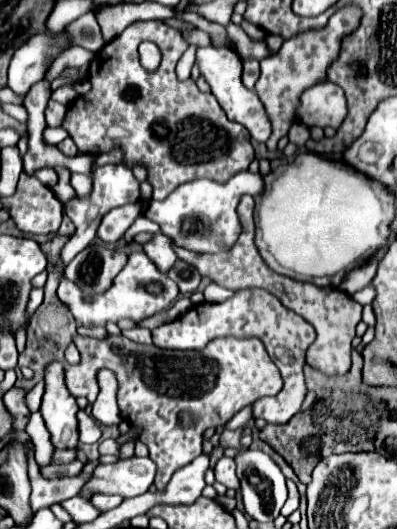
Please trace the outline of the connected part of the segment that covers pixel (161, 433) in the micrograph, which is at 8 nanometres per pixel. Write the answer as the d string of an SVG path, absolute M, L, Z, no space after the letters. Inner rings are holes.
M108 334L106 338L74 336L72 342L80 350L80 364L66 366L66 386L74 398L84 396L90 404L100 388L96 374L108 368L118 380L118 408L122 420L140 428L140 442L148 446L150 458L156 464L154 486L158 492L166 488L172 474L190 464L202 454L202 439L206 428L224 426L236 412L252 404L256 398L280 392L282 378L274 362L268 358L264 344L258 338L216 338L200 352L162 350L156 346L138 344L126 336ZM180 414L194 414L196 424L184 428Z

